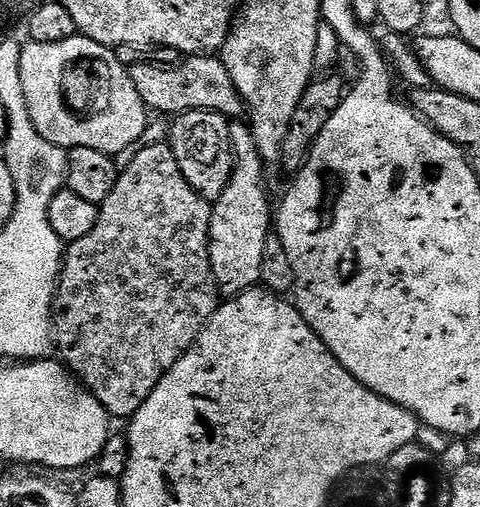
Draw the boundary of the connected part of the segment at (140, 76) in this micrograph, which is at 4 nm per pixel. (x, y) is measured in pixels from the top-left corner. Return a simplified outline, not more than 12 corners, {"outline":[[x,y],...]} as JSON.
{"outline":[[217,55],[128,68],[154,112],[244,112]]}

